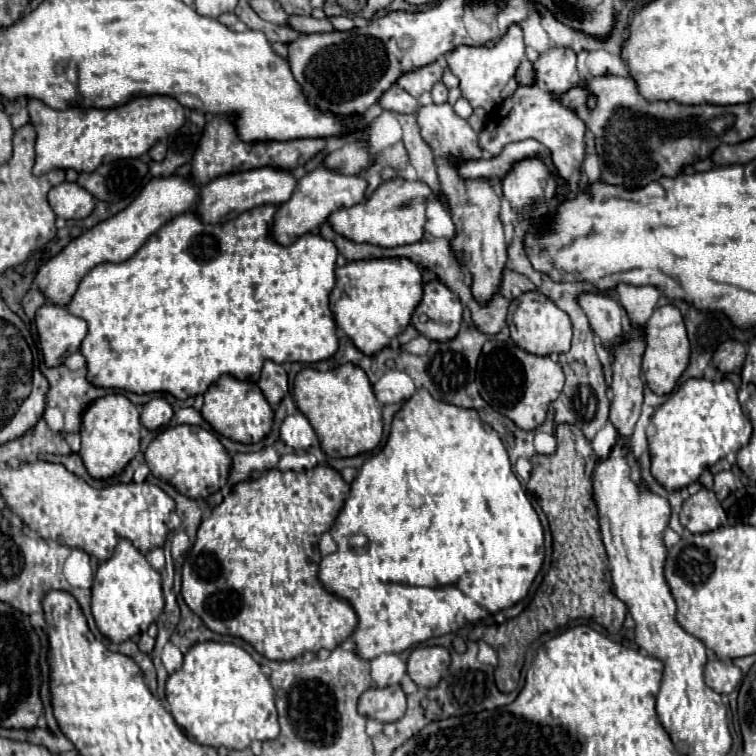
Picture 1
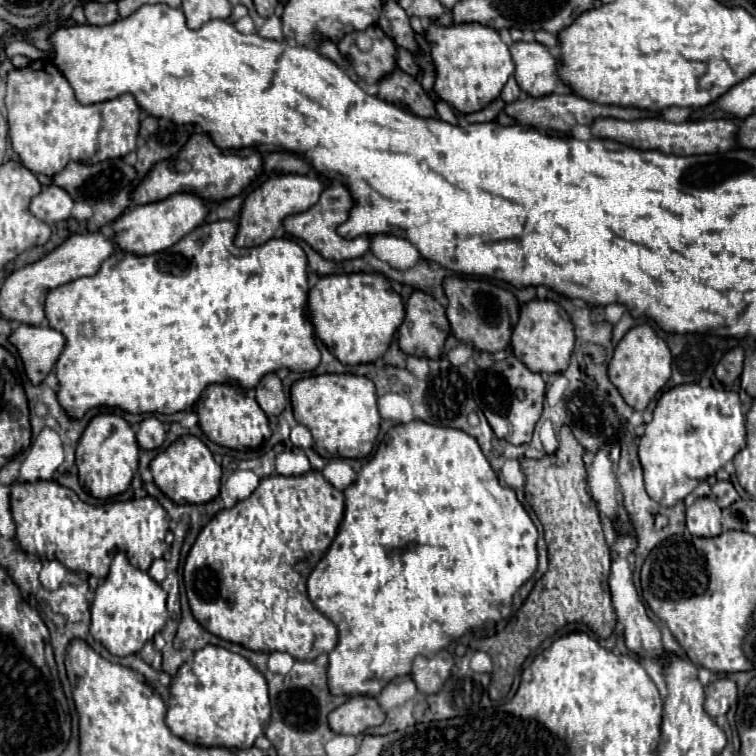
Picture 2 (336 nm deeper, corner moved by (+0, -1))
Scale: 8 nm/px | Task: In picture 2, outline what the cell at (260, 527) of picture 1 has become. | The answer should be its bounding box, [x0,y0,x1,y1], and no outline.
[183,470,345,662]

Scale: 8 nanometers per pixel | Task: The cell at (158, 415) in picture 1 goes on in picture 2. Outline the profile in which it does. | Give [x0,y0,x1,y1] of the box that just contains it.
[137,418,165,450]

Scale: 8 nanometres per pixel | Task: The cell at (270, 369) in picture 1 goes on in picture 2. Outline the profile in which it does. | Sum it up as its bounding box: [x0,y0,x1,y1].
[257,374,287,416]

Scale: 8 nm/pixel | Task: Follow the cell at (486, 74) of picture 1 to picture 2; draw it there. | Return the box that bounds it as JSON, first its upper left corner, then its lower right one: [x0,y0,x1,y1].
[425,22,513,112]

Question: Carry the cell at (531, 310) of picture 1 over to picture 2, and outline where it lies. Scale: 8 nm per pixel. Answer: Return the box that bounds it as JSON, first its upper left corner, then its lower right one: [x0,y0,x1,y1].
[511,300,575,374]

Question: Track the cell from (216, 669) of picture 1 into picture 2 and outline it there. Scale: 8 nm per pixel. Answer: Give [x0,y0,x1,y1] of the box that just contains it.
[167,646,269,748]

